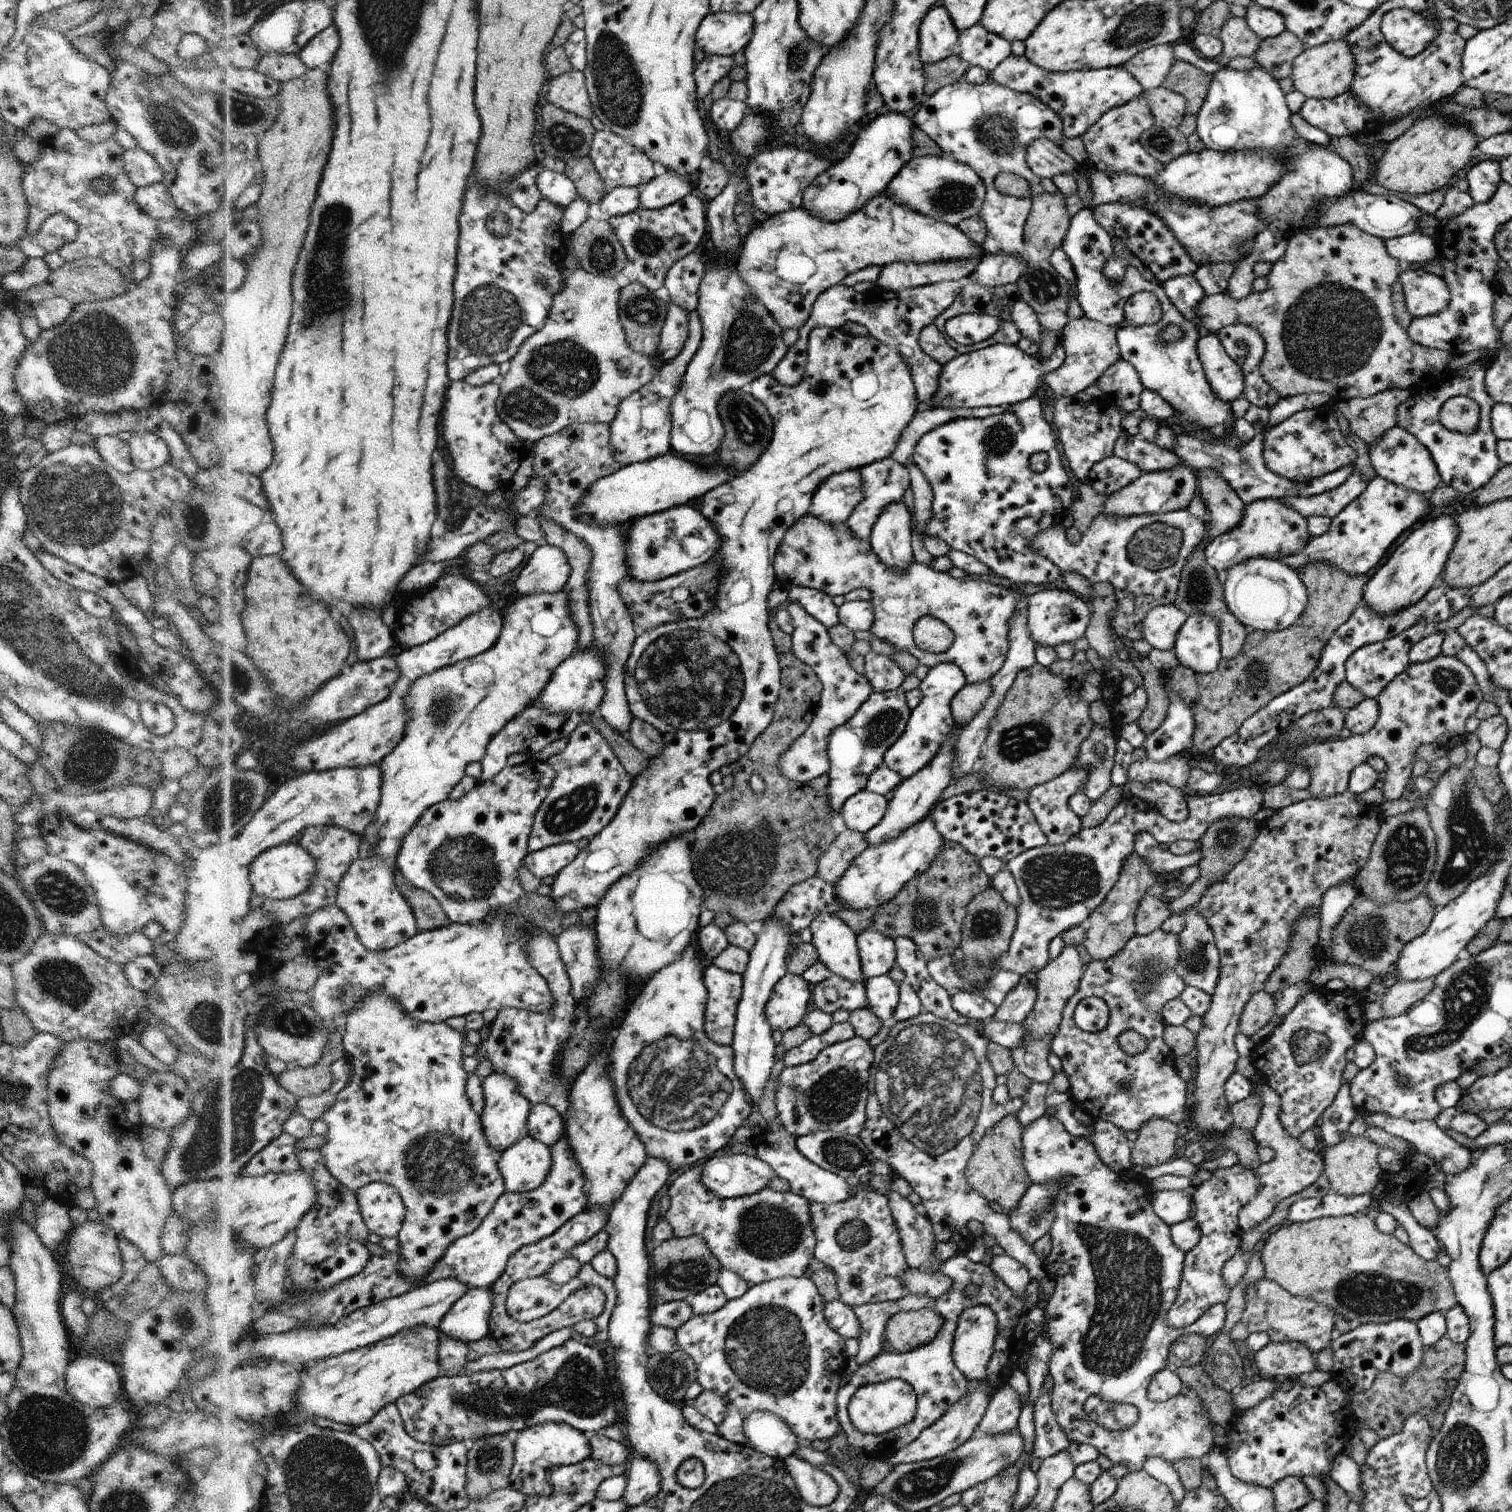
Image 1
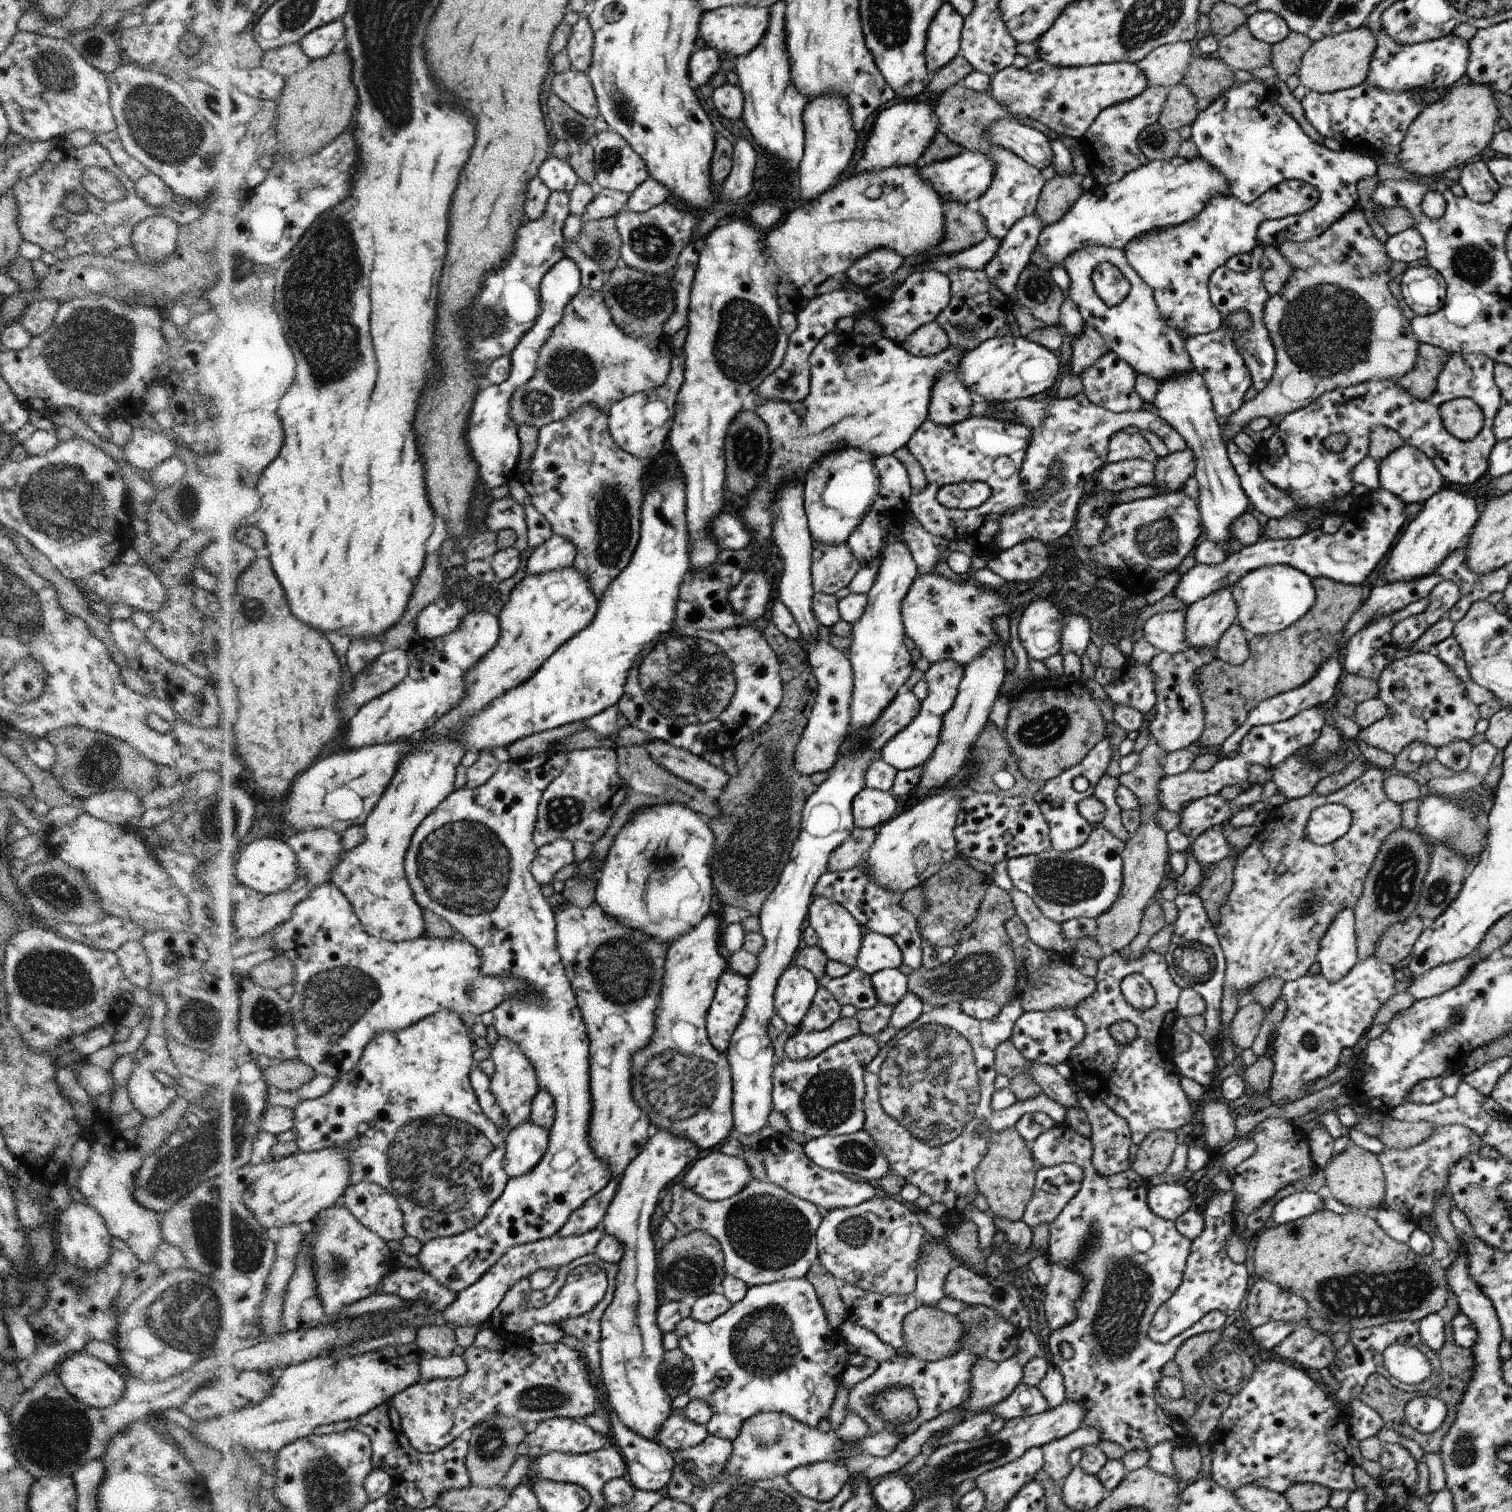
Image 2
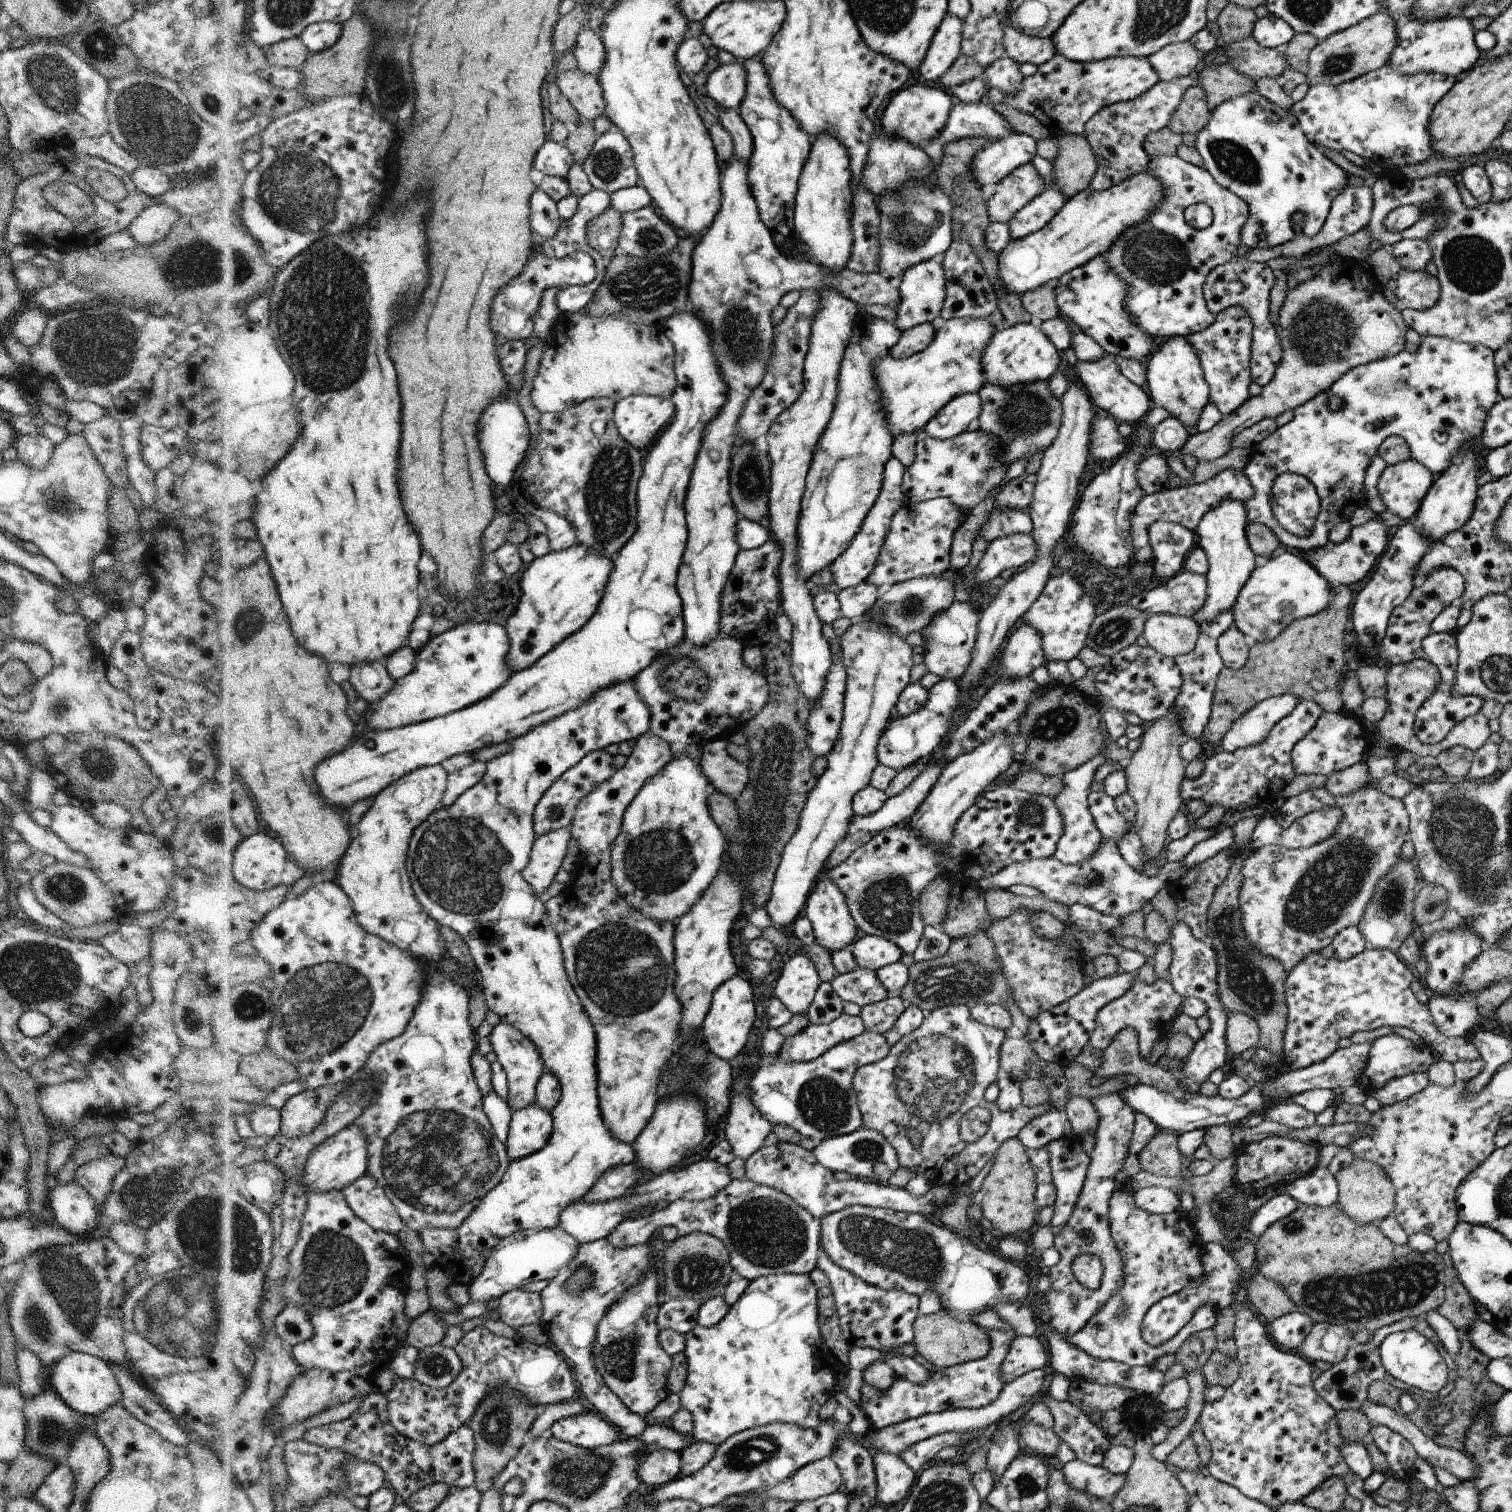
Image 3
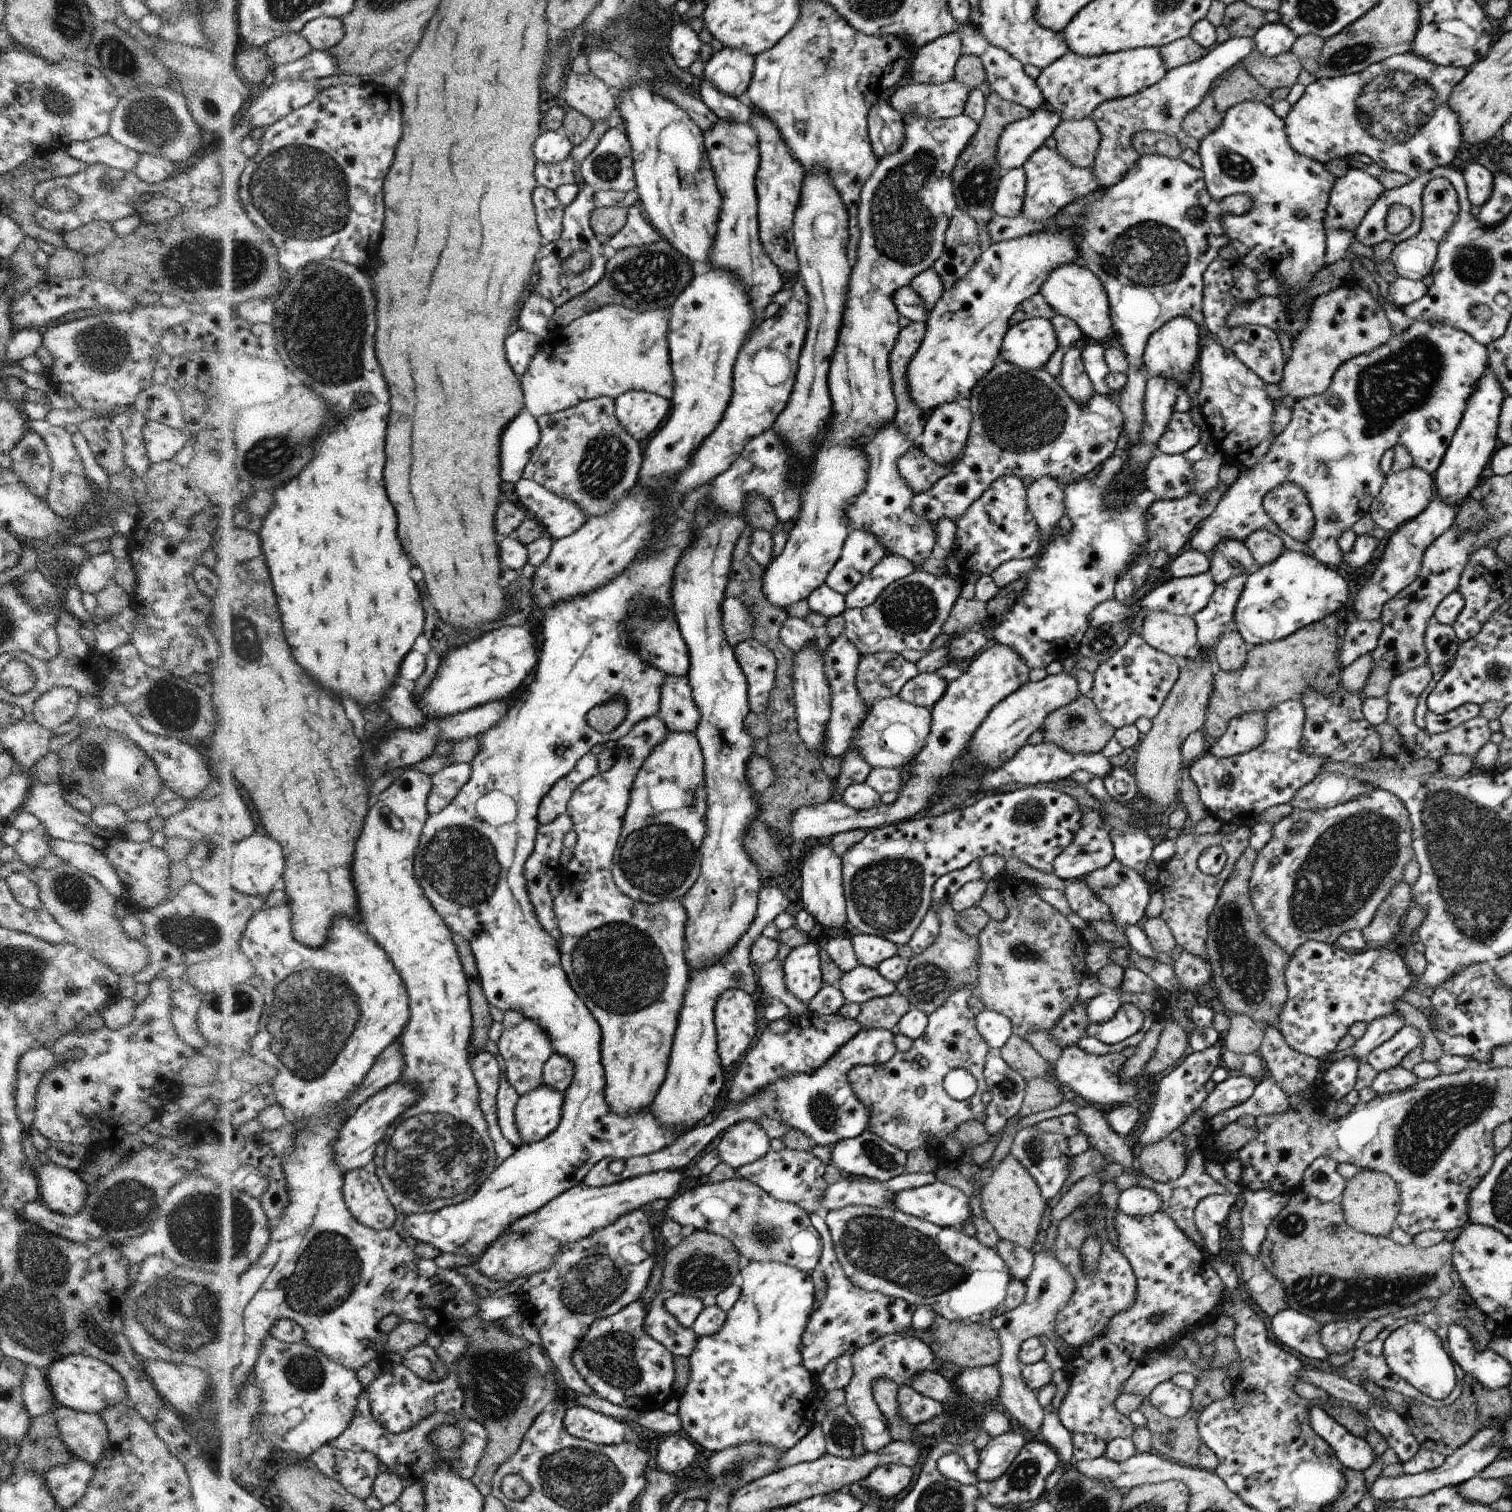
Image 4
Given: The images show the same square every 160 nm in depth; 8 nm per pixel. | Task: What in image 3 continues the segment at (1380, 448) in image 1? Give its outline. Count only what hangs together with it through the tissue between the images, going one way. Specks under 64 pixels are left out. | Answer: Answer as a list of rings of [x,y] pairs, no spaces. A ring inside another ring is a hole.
[[[1410,457],[1387,466],[1380,475],[1377,489],[1387,510],[1406,522],[1415,516],[1435,479],[1421,462]]]

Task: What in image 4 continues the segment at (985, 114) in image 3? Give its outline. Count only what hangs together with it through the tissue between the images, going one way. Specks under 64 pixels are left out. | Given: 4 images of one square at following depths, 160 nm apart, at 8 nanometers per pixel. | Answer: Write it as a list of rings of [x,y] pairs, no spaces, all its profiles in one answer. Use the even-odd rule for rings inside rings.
[[[965,112],[955,117],[948,117],[945,119],[934,119],[924,117],[914,117],[913,115],[902,115],[905,121],[905,141],[898,152],[891,155],[882,157],[877,164],[874,174],[871,175],[869,180],[865,183],[861,193],[861,202],[858,206],[859,214],[859,229],[861,230],[861,240],[859,242],[858,258],[855,264],[852,264],[852,274],[847,293],[847,308],[843,318],[843,326],[840,332],[839,344],[835,350],[832,358],[832,370],[829,370],[830,376],[830,394],[834,394],[834,410],[832,410],[832,417],[828,422],[827,433],[816,450],[816,458],[811,468],[813,471],[809,474],[803,489],[801,490],[801,512],[795,523],[788,528],[788,538],[784,550],[766,567],[763,574],[762,590],[766,598],[777,607],[786,609],[786,606],[798,602],[798,600],[808,598],[809,594],[816,591],[819,586],[825,584],[826,577],[832,572],[833,566],[841,558],[842,550],[845,542],[849,538],[850,530],[847,525],[847,509],[852,505],[854,506],[855,499],[860,497],[867,488],[869,482],[871,462],[869,461],[869,454],[865,451],[861,439],[863,437],[874,437],[885,426],[890,425],[896,421],[896,414],[898,410],[897,397],[894,392],[893,379],[891,370],[889,369],[889,356],[893,350],[893,346],[900,336],[900,324],[898,318],[900,314],[897,307],[893,303],[893,296],[897,290],[903,286],[909,285],[914,277],[918,276],[923,270],[929,269],[933,266],[934,262],[941,257],[946,246],[946,232],[952,222],[952,218],[957,212],[957,199],[956,192],[953,190],[953,169],[956,168],[957,160],[961,156],[961,152],[966,148],[966,145],[972,140],[974,133],[980,128],[976,119],[968,116]]]

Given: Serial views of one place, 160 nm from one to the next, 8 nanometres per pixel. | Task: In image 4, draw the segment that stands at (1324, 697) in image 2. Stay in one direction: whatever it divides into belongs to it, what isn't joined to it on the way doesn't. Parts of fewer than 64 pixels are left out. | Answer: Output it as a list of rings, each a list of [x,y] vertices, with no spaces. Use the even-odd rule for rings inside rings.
[[[1258,711],[1234,717],[1229,722],[1228,732],[1218,740],[1210,741],[1208,752],[1218,758],[1244,754],[1256,748],[1266,738],[1266,712]]]

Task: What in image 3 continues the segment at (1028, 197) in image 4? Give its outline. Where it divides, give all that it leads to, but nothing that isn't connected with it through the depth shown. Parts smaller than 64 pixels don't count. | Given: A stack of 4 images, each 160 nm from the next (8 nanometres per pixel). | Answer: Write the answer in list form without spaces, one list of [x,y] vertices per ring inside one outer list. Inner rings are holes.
[[[1039,155],[1031,163],[1045,180],[1045,188],[1042,194],[1036,195],[1007,222],[1010,240],[1028,237],[1044,228],[1066,202],[1061,191],[1053,184],[1053,164]]]

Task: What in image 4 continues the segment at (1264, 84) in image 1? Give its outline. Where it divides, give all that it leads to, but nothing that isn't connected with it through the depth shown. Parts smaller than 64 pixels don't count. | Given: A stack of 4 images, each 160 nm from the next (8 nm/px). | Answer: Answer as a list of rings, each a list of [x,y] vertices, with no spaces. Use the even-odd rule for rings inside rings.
[[[1269,102],[1236,103],[1222,114],[1216,130],[1206,133],[1199,141],[1197,153],[1211,197],[1252,196],[1253,206],[1248,213],[1223,217],[1226,234],[1231,238],[1230,244],[1240,255],[1238,259],[1249,269],[1263,273],[1264,277],[1274,275],[1287,290],[1279,297],[1264,295],[1235,306],[1229,312],[1226,324],[1231,329],[1262,325],[1276,334],[1287,332],[1293,340],[1293,336],[1305,327],[1313,300],[1294,312],[1290,309],[1292,298],[1305,289],[1316,272],[1325,266],[1325,210],[1329,206],[1336,178],[1324,164],[1299,153],[1290,144],[1285,119],[1272,109]],[[1296,212],[1308,215],[1299,220]]]

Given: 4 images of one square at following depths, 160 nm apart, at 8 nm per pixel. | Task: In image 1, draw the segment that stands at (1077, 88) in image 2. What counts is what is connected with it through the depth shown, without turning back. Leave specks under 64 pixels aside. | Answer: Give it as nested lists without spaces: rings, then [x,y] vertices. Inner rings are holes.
[[[1014,53],[1008,55],[991,73],[998,84],[1010,87],[1019,93],[1034,95],[1046,103],[1046,106],[1054,109],[1063,118],[1066,138],[1080,137],[1110,109],[1125,105],[1144,92],[1141,83],[1124,67],[1057,73],[1031,63],[1025,55]]]

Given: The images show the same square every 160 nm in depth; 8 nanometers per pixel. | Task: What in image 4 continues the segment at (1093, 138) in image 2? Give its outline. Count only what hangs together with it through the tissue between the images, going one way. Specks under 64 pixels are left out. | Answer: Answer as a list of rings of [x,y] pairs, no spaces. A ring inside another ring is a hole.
[[[1230,38],[1222,44],[1215,45],[1200,61],[1170,69],[1156,85],[1142,89],[1140,93],[1129,97],[1112,99],[1100,105],[1091,116],[1097,124],[1098,132],[1101,132],[1095,163],[1092,166],[1092,176],[1096,178],[1100,188],[1107,189],[1118,184],[1130,168],[1136,166],[1141,156],[1132,142],[1136,133],[1154,131],[1172,135],[1178,140],[1183,137],[1182,119],[1198,106],[1204,95],[1212,88],[1212,84],[1220,76],[1224,76],[1226,70],[1240,64],[1240,60],[1244,60],[1252,50],[1255,50],[1253,38]]]

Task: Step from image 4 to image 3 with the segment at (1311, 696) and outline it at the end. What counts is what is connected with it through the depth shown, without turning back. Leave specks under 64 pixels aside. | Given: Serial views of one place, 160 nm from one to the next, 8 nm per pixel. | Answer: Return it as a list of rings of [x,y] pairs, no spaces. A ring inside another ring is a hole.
[[[1342,709],[1338,713],[1326,712],[1317,726],[1305,739],[1298,742],[1292,752],[1293,769],[1300,774],[1329,774],[1346,769],[1360,761],[1366,761],[1372,748],[1373,732],[1368,731],[1353,715]]]

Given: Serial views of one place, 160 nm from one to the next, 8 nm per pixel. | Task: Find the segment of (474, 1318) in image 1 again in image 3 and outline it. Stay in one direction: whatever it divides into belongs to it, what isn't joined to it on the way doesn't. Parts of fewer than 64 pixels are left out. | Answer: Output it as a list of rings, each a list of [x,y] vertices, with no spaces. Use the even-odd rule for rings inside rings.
[[[559,1226],[541,1231],[523,1230],[506,1237],[496,1246],[482,1272],[469,1285],[470,1303],[488,1303],[529,1282],[551,1281],[573,1261],[581,1243]]]

